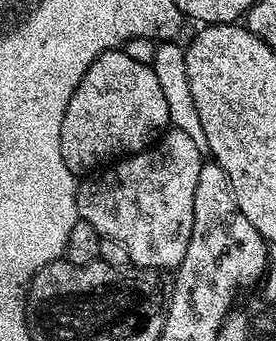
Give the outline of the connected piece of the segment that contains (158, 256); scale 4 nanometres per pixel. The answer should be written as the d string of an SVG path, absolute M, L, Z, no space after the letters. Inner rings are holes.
M171 128L146 152L124 156L118 162L80 179L75 189L79 219L89 222L102 239L121 242L134 267L174 270L189 250L193 234L193 198L197 194L197 174L201 174L203 163L204 153L199 152L188 134Z

